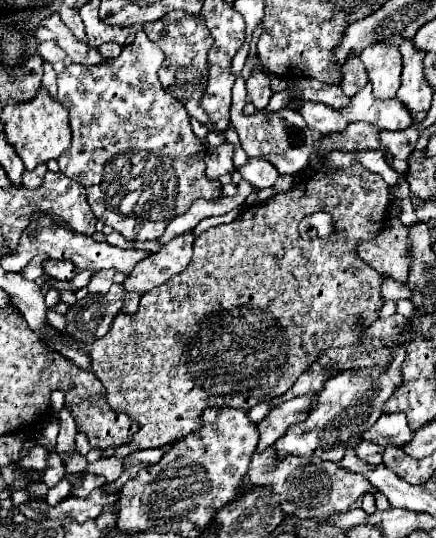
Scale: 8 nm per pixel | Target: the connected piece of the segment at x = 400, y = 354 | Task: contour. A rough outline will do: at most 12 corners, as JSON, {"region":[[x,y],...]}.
{"region":[[404,349],[388,369],[326,381],[278,457],[340,461],[400,385]]}

